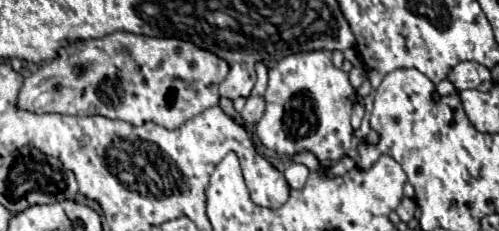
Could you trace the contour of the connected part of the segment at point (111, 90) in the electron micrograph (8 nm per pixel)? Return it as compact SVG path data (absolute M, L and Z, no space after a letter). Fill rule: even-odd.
M114 32L98 40L78 40L58 52L58 58L44 64L28 76L20 88L16 106L28 112L44 114L78 114L78 116L106 116L132 124L154 122L168 130L182 126L196 114L218 104L218 84L226 78L228 64L214 54L196 48L190 42L178 38L150 38L128 32Z

